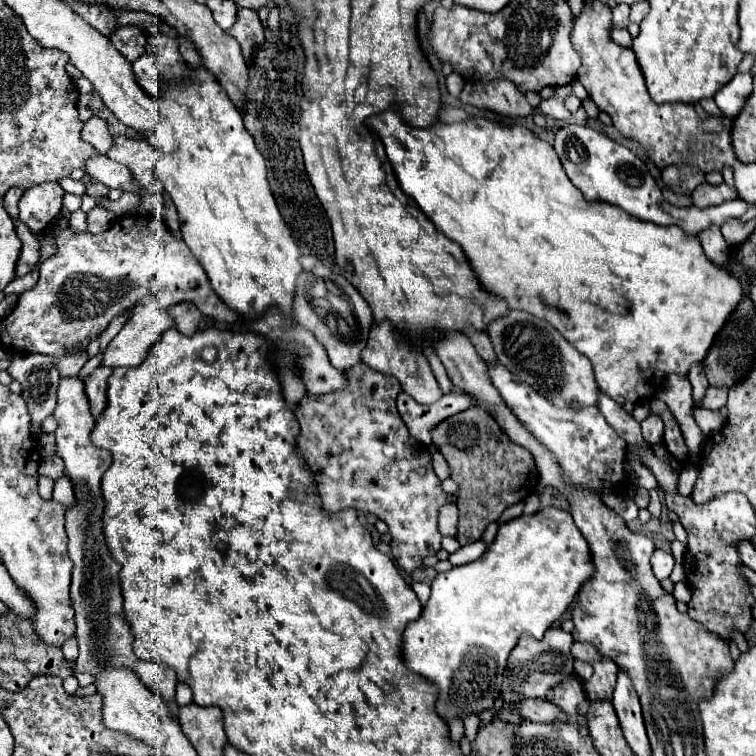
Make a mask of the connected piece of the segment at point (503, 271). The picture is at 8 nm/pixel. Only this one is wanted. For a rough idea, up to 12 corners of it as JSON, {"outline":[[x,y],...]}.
{"outline":[[473,116],[379,134],[487,294],[617,404],[687,374],[743,290],[699,238],[587,202]]}

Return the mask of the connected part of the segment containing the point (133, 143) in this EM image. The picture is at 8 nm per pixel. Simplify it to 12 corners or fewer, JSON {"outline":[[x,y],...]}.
{"outline":[[115,136],[107,158],[125,164],[147,192],[161,188],[145,138]]}

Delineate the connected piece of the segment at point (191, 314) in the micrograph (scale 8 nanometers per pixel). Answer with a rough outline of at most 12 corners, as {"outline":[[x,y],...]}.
{"outline":[[191,302],[167,308],[181,334],[195,334],[203,318]]}

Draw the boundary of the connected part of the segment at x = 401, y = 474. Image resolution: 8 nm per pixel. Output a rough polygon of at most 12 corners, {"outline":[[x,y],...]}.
{"outline":[[393,376],[299,406],[323,508],[373,512],[407,574],[441,550],[441,490]]}

